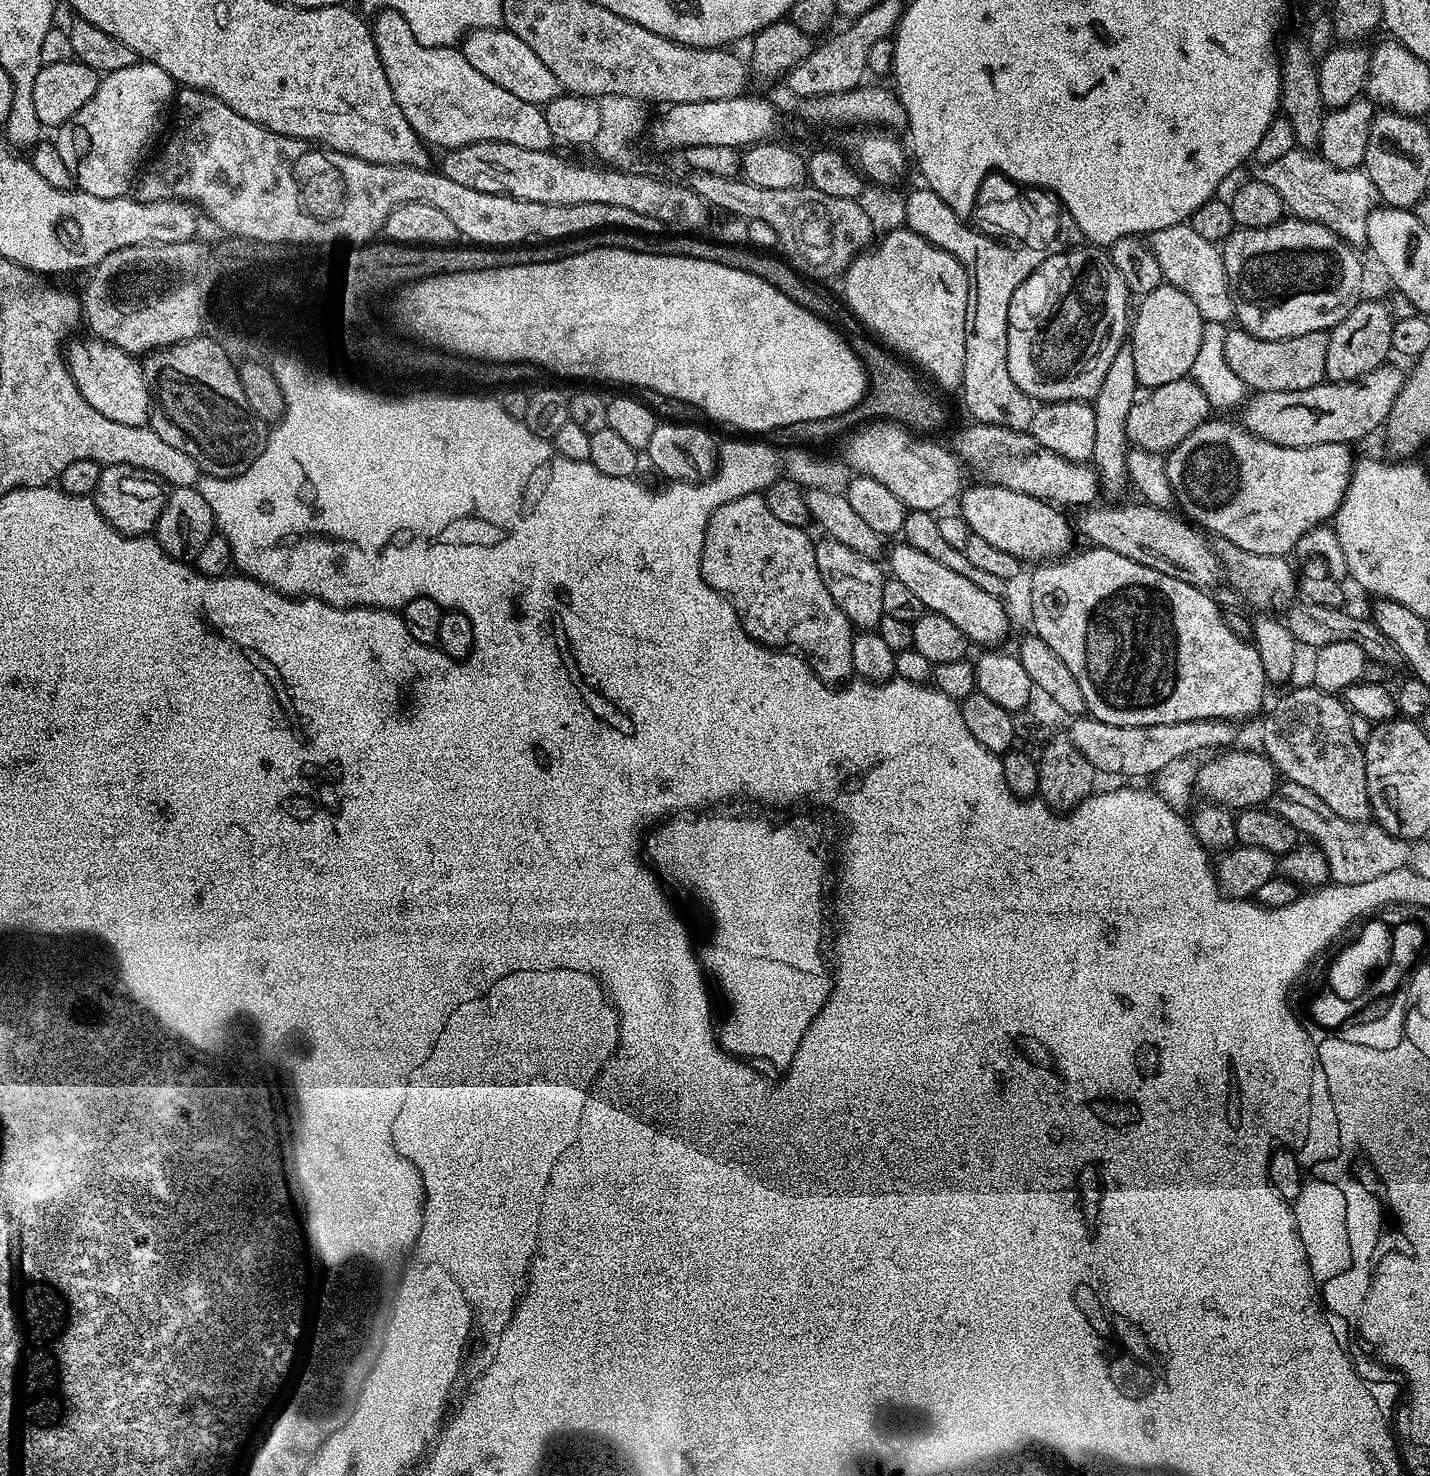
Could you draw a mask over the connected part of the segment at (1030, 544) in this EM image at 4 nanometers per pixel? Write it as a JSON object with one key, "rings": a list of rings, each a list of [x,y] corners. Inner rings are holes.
{"rings":[[[976,484],[974,488],[965,487],[958,497],[959,515],[964,517],[973,536],[991,542],[998,550],[1006,550],[1006,554],[1014,554],[1021,562],[1047,562],[1073,551],[1073,525],[1057,505],[1030,498],[1030,494],[1018,494],[1018,490],[1006,486]]]}

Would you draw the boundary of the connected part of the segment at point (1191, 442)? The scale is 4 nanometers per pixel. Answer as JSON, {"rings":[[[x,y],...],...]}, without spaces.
{"rings":[[[1209,418],[1194,430],[1194,434],[1186,434],[1186,438],[1167,453],[1164,465],[1175,507],[1180,507],[1185,513],[1180,512],[1197,529],[1208,534],[1213,532],[1213,537],[1228,540],[1250,554],[1287,557],[1295,553],[1302,534],[1331,521],[1340,509],[1352,477],[1352,451],[1346,444],[1283,448],[1274,442],[1259,440],[1243,423]]]}

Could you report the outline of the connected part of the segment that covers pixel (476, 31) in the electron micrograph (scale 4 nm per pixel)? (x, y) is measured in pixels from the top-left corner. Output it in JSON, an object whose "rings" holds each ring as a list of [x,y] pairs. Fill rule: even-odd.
{"rings":[[[501,26],[499,28],[473,28],[462,40],[462,51],[466,61],[478,70],[484,78],[490,78],[491,82],[496,82],[505,90],[510,90],[517,98],[522,98],[525,102],[545,106],[552,100],[558,99],[562,94],[562,89],[558,78],[550,74],[546,67],[546,62],[522,42],[513,32]]]}

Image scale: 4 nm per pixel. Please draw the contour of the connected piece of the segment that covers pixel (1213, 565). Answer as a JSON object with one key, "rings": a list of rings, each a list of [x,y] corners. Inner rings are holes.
{"rings":[[[1135,503],[1112,504],[1109,508],[1085,507],[1076,512],[1076,520],[1074,516],[1075,531],[1079,535],[1081,532],[1089,545],[1114,550],[1114,554],[1122,554],[1122,558],[1134,558],[1134,562],[1158,570],[1158,574],[1176,577],[1198,588],[1215,587],[1222,569],[1215,551],[1205,540],[1207,537],[1181,517],[1176,518],[1171,511],[1155,508],[1152,504]]]}

